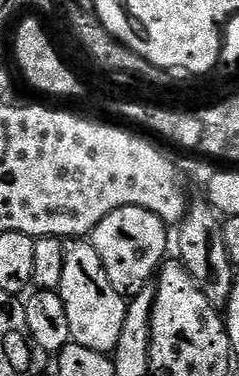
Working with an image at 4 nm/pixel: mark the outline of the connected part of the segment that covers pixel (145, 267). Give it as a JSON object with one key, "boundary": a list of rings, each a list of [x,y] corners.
{"boundary":[[[122,207],[118,211],[110,211],[102,223],[92,230],[90,240],[92,245],[98,251],[110,279],[116,284],[117,289],[121,291],[140,291],[145,288],[148,280],[157,276],[158,270],[165,264],[168,253],[168,229],[166,222],[154,215],[148,209],[142,207]]]}

